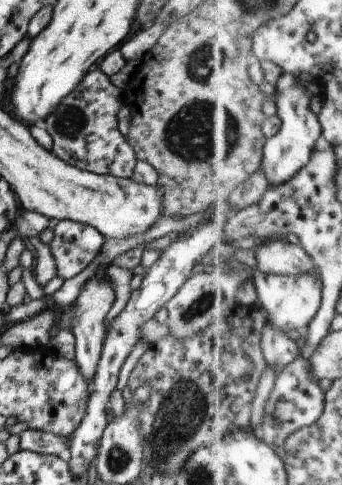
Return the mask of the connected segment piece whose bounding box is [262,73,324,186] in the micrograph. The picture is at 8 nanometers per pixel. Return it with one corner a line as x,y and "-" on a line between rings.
286,73
277,85
278,96
275,98
279,108
279,116
283,121
282,131
273,138
267,140
263,157
263,172
272,186
286,185
290,183
313,160
315,150
323,143
323,127
319,116
310,108
310,94
304,84
298,82
298,75

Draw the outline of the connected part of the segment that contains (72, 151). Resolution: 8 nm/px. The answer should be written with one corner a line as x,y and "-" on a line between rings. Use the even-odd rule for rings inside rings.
98,66
92,68
80,84
78,106
72,108
74,96
66,98
42,123
53,139
53,154
64,163
98,175
130,179
137,163
135,151
118,129
117,115
123,108
123,92

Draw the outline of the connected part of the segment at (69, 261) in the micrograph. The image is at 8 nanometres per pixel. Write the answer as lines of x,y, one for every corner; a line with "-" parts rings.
62,220
53,224
53,240
49,245
56,260
57,276
71,279
82,272
102,251
105,239
92,227
75,221

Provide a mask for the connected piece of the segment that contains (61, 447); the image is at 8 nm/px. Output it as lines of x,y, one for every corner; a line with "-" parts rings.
27,429
19,434
20,451
31,451
42,455
65,457
71,444
71,436
54,435
49,431

